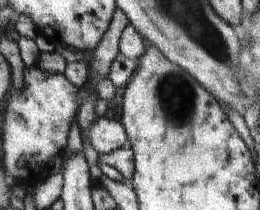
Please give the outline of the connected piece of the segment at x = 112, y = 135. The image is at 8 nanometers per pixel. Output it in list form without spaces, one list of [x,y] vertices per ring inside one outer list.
[[[108,117],[98,118],[89,135],[90,143],[100,155],[120,150],[126,147],[128,141],[131,141],[122,121],[114,121]]]

